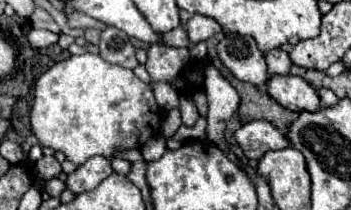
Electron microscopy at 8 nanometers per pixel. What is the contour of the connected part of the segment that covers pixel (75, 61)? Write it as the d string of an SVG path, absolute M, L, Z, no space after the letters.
M71 55L55 63L35 81L31 131L43 147L63 151L75 165L101 155L111 159L117 151L139 149L159 133L161 115L153 91L131 69L111 65L101 55Z

